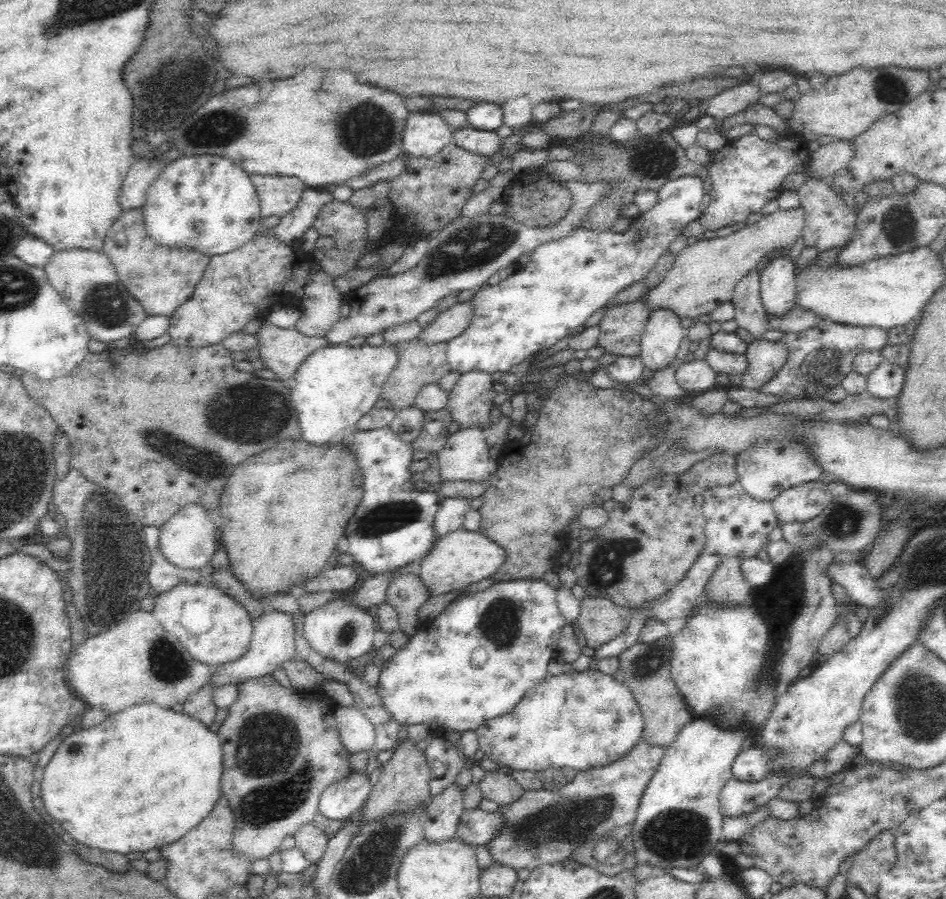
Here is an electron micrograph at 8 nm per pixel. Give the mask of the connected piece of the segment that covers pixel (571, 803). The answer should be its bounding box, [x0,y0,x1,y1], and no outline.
[482,740,665,872]

